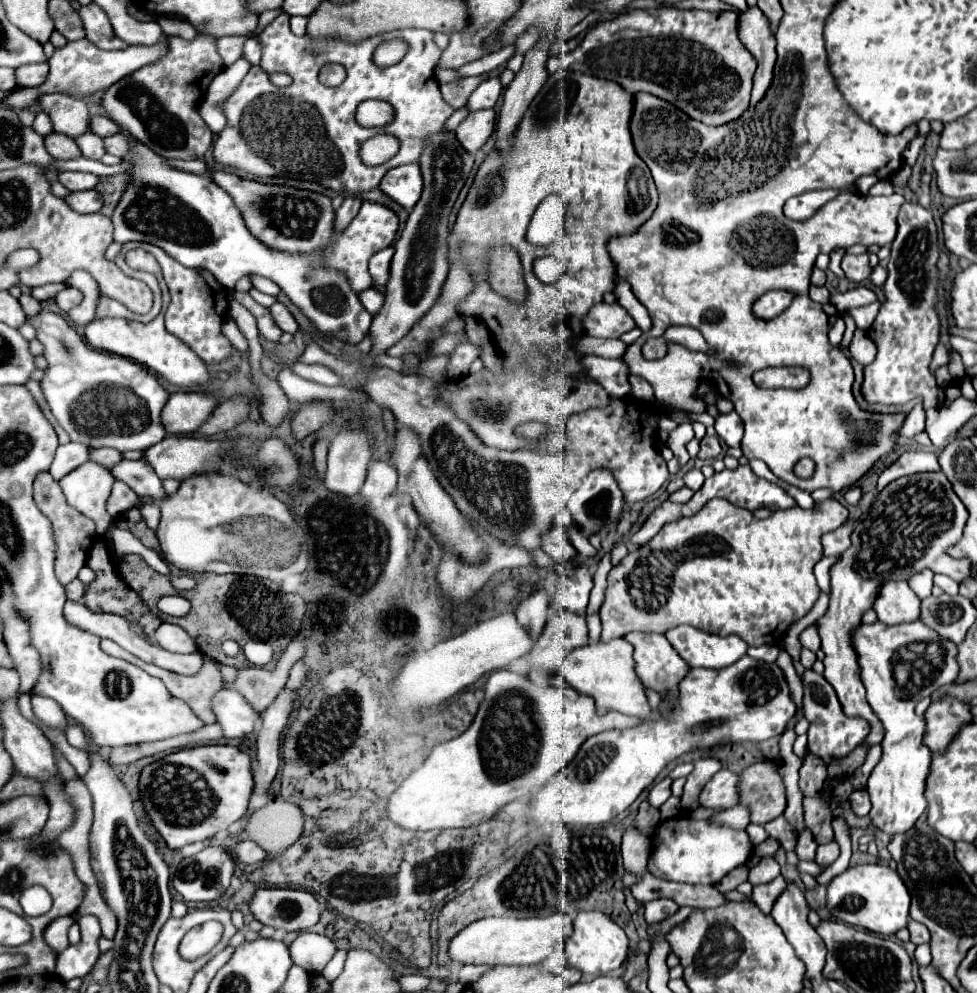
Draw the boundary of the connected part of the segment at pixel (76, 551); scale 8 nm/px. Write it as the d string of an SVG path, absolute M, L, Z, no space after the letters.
M40 473L34 481L34 501L38 505L38 509L50 519L52 529L54 529L54 539L58 543L58 555L56 555L56 577L62 585L70 583L72 579L76 579L80 567L86 563L88 551L96 541L96 525L92 523L92 519L80 515L76 509L68 507L64 493L60 491L60 485L48 475L48 473Z

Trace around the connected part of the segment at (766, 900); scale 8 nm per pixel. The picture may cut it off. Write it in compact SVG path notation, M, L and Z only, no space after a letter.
M780 875L778 879L774 879L774 881L766 883L766 885L756 885L756 887L754 887L754 893L752 893L752 899L754 899L754 903L756 903L764 913L770 913L772 907L774 907L774 903L776 903L776 899L780 897L780 893L782 893L784 889L786 889L786 883L784 883L784 879L782 879L782 875Z

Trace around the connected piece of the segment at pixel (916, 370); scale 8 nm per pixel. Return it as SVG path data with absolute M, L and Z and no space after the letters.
M906 201L898 213L898 235L892 243L892 257L888 263L888 279L884 283L886 303L868 335L878 345L874 363L864 369L862 395L868 403L904 405L914 397L922 397L926 409L938 403L938 383L928 371L934 347L940 339L940 321L934 311L934 295L938 283L938 235L932 213L916 201Z

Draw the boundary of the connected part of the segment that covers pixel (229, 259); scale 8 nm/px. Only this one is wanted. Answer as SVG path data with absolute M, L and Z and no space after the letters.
M128 135L128 141L130 151L122 161L132 167L128 171L130 181L112 215L114 241L152 243L186 267L210 271L228 289L232 289L240 277L258 273L278 283L322 335L350 343L360 343L364 339L370 331L372 315L362 307L358 295L348 287L342 275L324 267L314 267L320 261L320 253L284 255L268 249L246 231L234 201L210 175L194 175L170 167L168 159L160 157L132 135Z

